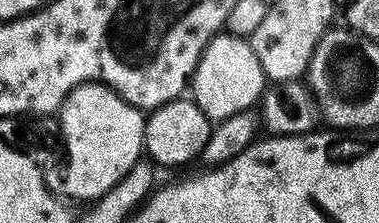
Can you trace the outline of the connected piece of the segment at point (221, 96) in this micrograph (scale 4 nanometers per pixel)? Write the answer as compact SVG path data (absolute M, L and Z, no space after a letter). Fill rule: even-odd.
M219 33L210 40L194 69L194 76L188 80L188 91L194 103L212 121L227 119L241 111L251 110L261 99L267 86L267 77L260 69L260 61L256 61L256 53L250 48L249 42L241 35L229 33Z

